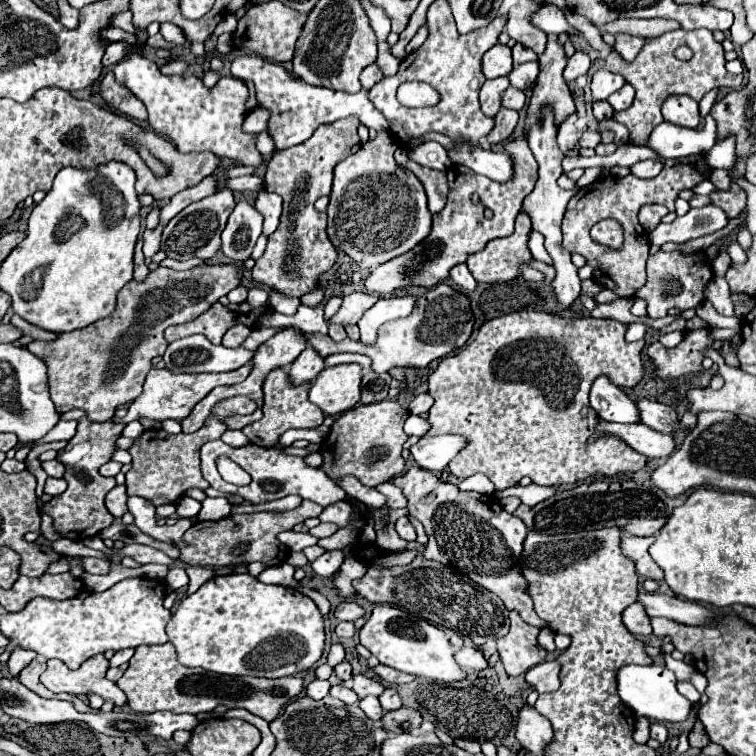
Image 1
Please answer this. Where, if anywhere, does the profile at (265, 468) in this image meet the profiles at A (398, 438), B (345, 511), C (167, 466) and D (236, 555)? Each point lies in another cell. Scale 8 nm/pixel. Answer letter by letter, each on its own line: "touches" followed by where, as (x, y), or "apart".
A: touches (327, 475)
B: touches (333, 502)
C: touches (200, 459)
D: touches (314, 502)

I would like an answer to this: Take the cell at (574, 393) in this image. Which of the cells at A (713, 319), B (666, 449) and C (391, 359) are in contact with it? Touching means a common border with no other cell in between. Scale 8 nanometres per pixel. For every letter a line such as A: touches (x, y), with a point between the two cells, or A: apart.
A: apart
B: touches (619, 438)
C: touches (455, 351)

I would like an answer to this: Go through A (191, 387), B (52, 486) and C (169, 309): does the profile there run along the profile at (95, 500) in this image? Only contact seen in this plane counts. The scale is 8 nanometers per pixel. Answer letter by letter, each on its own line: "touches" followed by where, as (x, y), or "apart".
A: touches (117, 422)
B: touches (65, 489)
C: touches (97, 421)

